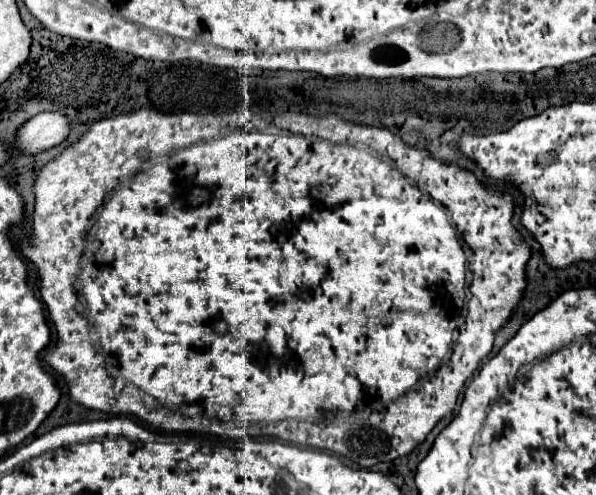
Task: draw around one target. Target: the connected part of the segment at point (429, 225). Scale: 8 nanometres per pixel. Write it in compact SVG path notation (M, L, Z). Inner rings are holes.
M139 109L139 111L135 111L135 113L131 113L131 115L121 115L121 117L113 117L113 119L103 119L103 121L99 121L99 123L95 123L95 125L93 125L93 127L91 127L91 129L89 129L89 131L87 131L87 133L85 133L85 135L83 135L83 137L81 137L81 139L79 139L79 141L77 141L77 143L75 143L75 145L71 145L71 147L69 147L69 149L65 149L65 151L63 151L63 153L61 153L61 155L59 155L59 157L57 157L57 159L55 159L55 161L51 161L51 163L47 163L47 165L45 165L45 167L43 167L43 169L41 169L41 171L39 171L39 177L37 177L37 181L35 181L35 199L37 199L37 203L35 203L35 215L33 215L33 221L31 221L31 227L33 227L33 237L27 237L27 235L25 235L25 233L23 233L23 239L21 239L21 247L23 247L23 255L25 255L25 257L27 257L27 261L29 261L29 263L31 263L31 265L33 265L33 269L35 269L35 271L37 271L37 275L39 275L39 287L41 287L41 299L43 299L43 301L45 301L45 305L47 305L47 309L49 309L49 315L51 315L51 321L53 321L53 323L55 323L55 329L57 329L57 343L55 343L55 345L53 345L53 347L49 347L49 349L47 349L47 353L45 353L45 355L43 355L43 359L45 359L45 361L47 361L47 363L49 363L49 365L51 365L51 367L53 367L53 369L55 369L55 371L57 371L57 373L61 373L61 375L63 375L63 377L65 377L65 381L67 381L67 385L69 385L69 391L71 391L71 399L73 399L73 401L75 401L75 403L81 403L81 405L85 405L85 407L87 407L87 409L97 409L97 411L103 411L103 413L113 413L113 415L133 415L133 417L137 417L137 419L141 419L141 421L146 421L146 423L147 423L147 422L148 422L148 423L147 423L147 424L150 424L150 425L151 425L151 426L153 426L153 427L155 427L155 428L157 428L157 429L158 429L158 430L162 430L162 431L166 431L166 432L173 432L173 431L174 431L174 430L173 430L173 428L171 428L171 415L181 415L181 414L180 414L180 413L179 413L179 411L181 411L181 413L183 413L183 415L187 415L187 417L183 417L183 421L179 421L179 427L183 427L183 431L199 431L199 433L215 433L215 435L223 435L223 437L241 437L241 433L247 433L247 435L253 435L253 437L261 437L261 435L265 435L265 437L275 437L275 439L281 439L281 441L291 441L291 443L297 443L297 445L307 445L307 447L315 447L315 449L321 449L321 451L329 451L329 453L335 453L335 455L341 455L341 457L345 457L345 459L349 459L349 461L353 461L353 463L357 463L357 465L361 465L361 467L371 467L371 465L375 465L375 463L381 463L381 461L393 461L393 459L397 459L397 457L401 457L401 455L409 455L409 453L411 453L411 451L413 451L413 449L415 449L415 447L417 447L417 445L419 445L419 443L423 443L423 439L425 439L425 437L427 437L427 433L429 433L429 431L431 431L431 429L433 429L433 427L435 427L435 425L437 425L437 421L439 421L439 419L441 419L441 417L445 417L445 415L447 415L447 413L451 413L451 411L453 411L453 407L455 407L455 403L457 403L457 395L459 395L459 391L461 391L461 387L463 387L463 385L465 385L465 381L467 381L467 379L469 379L469 377L471 377L471 373L473 373L473 371L475 371L475 369L477 369L477 365L479 365L479 361L481 361L481 359L483 359L483 357L487 357L487 355L489 355L489 351L491 351L491 347L493 347L493 339L495 339L495 331L497 331L497 329L499 329L499 327L503 327L503 325L505 325L505 321L507 321L507 319L509 319L509 315L511 315L511 313L513 313L513 309L515 309L515 305L517 305L517 303L519 303L519 299L521 299L521 297L523 297L523 289L525 289L525 263L527 263L527 261L529 261L529 257L531 257L531 251L529 251L529 247L527 247L527 243L525 243L525 239L523 239L523 237L521 237L521 235L519 235L519 231L517 231L517 229L515 229L515 225L513 225L513 201L511 201L511 195L509 195L509 193L505 193L505 191L499 191L499 189L487 189L487 187L483 187L483 185L481 185L481 183L479 183L479 181L477 181L477 179L475 179L475 175L473 175L473 173L469 173L469 171L463 171L463 169L459 169L459 167L453 167L453 165L443 165L443 163L439 163L439 161L435 161L435 159L433 159L433 157L429 157L429 153L427 153L427 151L419 151L419 149L415 149L415 147L407 147L407 145L405 145L405 143L403 143L403 141L401 141L401 139L399 139L399 137L397 137L397 135L393 135L393 133L389 133L389 131L387 131L387 129L371 129L371 127L365 127L365 125L361 125L361 124L356 124L356 123L347 123L347 121L343 121L343 119L341 119L341 117L337 117L337 115L325 115L325 117L311 117L311 115L303 115L303 113L285 113L285 115L277 115L277 117L275 117L275 119L273 119L273 121L275 121L275 127L279 127L279 129L280 129L280 131L278 131L278 135L268 135L268 133L270 133L270 132L268 132L268 131L265 131L265 133L264 133L264 132L263 132L263 133L257 133L257 132L258 132L258 130L257 130L257 131L252 131L252 132L254 132L254 133L229 133L229 135L225 135L225 137L221 137L221 135L223 135L223 133L225 133L225 131L233 131L233 113L223 113L223 115L215 115L215 113L173 113L173 115L167 115L167 113L159 113L159 111L153 111L153 109ZM92 227L93 227L93 237L91 237L91 239L89 239L89 243L86 243L86 240L87 240L87 237L88 237L88 234L89 234L89 232L90 232L90 231L91 231L91 229L92 229ZM455 291L461 291L461 292L462 292L462 293L461 293L461 296L465 296L465 298L466 298L466 296L468 296L468 295L469 295L469 293L471 293L471 297L469 297L469 301L466 301L466 310L467 310L467 314L466 314L466 317L465 317L465 322L464 322L464 323L463 323L463 324L462 324L462 325L461 325L461 326L460 326L460 327L459 327L459 328L458 328L458 330L460 330L460 332L459 332L459 336L458 336L458 337L457 337L457 339L456 339L456 340L455 340L455 341L454 341L454 343L453 343L453 345L452 345L452 347L451 347L451 341L453 341L453 329L455 329L455 327L453 327L453 325L451 325L451 315L453 315L453 313L451 313L451 309L453 309L453 307L451 307L451 305L449 305L449 303L447 303L447 301L455 301L455 296L460 296L460 293L459 293L459 295L455 295ZM449 347L451 347L451 355L450 355L450 357L449 357L449 361L447 361L447 363L443 363L443 367L439 367L439 361L443 361L443 357L445 357L445 355L447 355L447 349L449 349ZM339 377L343 377L343 379L347 379L347 383L345 383L345 387L343 387L343 389L345 389L345 391L341 391L341 393L343 393L343 395L339 395L339 391L337 391L337 389L339 389L339 387L337 387L337 385L339 385ZM213 387L215 387L215 399L237 399L237 403L235 403L235 407L237 407L237 405L241 405L241 419L243 419L243 421L257 421L257 423L251 423L251 425L247 425L247 423L243 423L243 425L235 425L235 423L221 423L221 421L211 421L211 419L205 419L205 417L197 417L197 415L201 415L201 413L203 413L203 409L205 409L205 407L203 407L203 405L205 405L205 397L207 397L207 391L209 391L209 389L213 389ZM147 393L149 393L149 395L151 395L151 397L155 397L155 399L157 399L157 403L161 403L161 405L165 405L165 403L167 403L167 405L173 405L173 407L175 407L175 409L179 409L179 411L172 411L172 410L170 410L170 409L169 409L169 408L168 408L168 407L166 407L166 406L161 406L161 407L157 407L157 408L153 408L153 409L149 409L149 405L147 405L147 403L151 403L151 397L147 397L147 395L148 395L148 394L147 394Z

